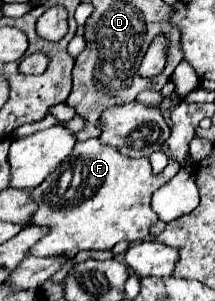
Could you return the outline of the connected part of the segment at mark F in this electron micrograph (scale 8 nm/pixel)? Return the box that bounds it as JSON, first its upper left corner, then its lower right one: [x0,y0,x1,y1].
[28,139,180,261]

